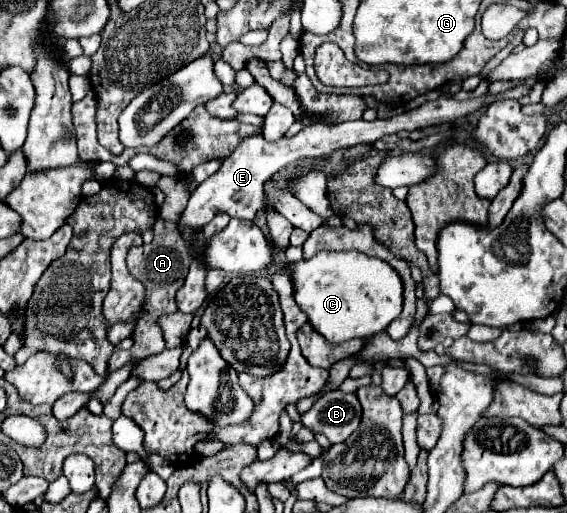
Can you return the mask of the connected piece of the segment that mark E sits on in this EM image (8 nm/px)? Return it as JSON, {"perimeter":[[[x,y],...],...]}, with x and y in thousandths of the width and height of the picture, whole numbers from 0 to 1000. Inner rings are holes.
{"perimeter":[[[915,164],[915,168],[901,168],[898,175],[884,179],[884,183],[852,183],[845,191],[831,191],[820,199],[806,199],[806,195],[792,195],[785,187],[778,187],[767,199],[750,199],[739,211],[718,214],[711,222],[690,226],[683,234],[658,234],[658,238],[644,238],[644,234],[626,234],[626,238],[605,238],[598,246],[570,246],[570,242],[556,242],[556,246],[541,246],[534,250],[524,265],[517,269],[496,269],[492,277],[471,277],[464,269],[464,261],[446,261],[429,269],[429,277],[422,277],[422,285],[411,292],[407,304],[400,304],[393,312],[393,320],[386,324],[386,331],[369,343],[358,359],[347,363],[347,370],[337,378],[333,398],[319,421],[316,441],[323,437],[337,437],[344,444],[358,444],[365,433],[376,429],[376,421],[383,413],[400,413],[407,425],[429,425],[429,429],[446,429],[453,409],[464,405],[469,411],[471,425],[476,425],[478,470],[489,481],[508,481],[510,464],[519,448],[517,439],[497,419],[487,415],[480,404],[464,394],[464,359],[489,339],[499,324],[517,320],[520,312],[534,308],[534,304],[577,304],[587,300],[591,292],[612,292],[626,281],[640,281],[640,277],[661,277],[679,261],[700,261],[707,253],[728,257],[728,253],[746,253],[757,246],[774,246],[774,242],[788,242],[788,238],[806,238],[827,222],[834,222],[845,211],[859,211],[869,199],[880,195],[915,195],[922,183],[933,183],[937,172],[929,164]]]}

